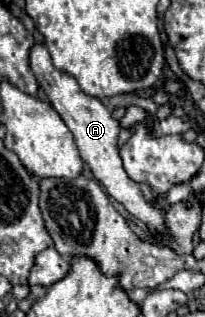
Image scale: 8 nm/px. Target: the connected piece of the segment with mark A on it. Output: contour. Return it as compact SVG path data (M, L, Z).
M35 44L35 48L31 50L31 70L33 70L39 86L45 90L53 108L59 112L59 116L63 118L67 128L73 132L75 144L81 152L81 158L89 164L93 176L103 184L107 194L113 196L117 202L121 202L125 206L125 210L135 220L141 220L143 224L147 224L147 228L151 230L155 240L165 236L169 230L165 226L165 214L161 212L161 208L155 202L157 198L153 194L153 188L149 188L149 184L133 182L123 168L119 148L117 148L117 138L119 138L121 126L119 126L119 120L115 120L111 116L111 110L99 98L85 94L73 76L67 76L65 72L57 70L51 64L49 50L43 44Z

